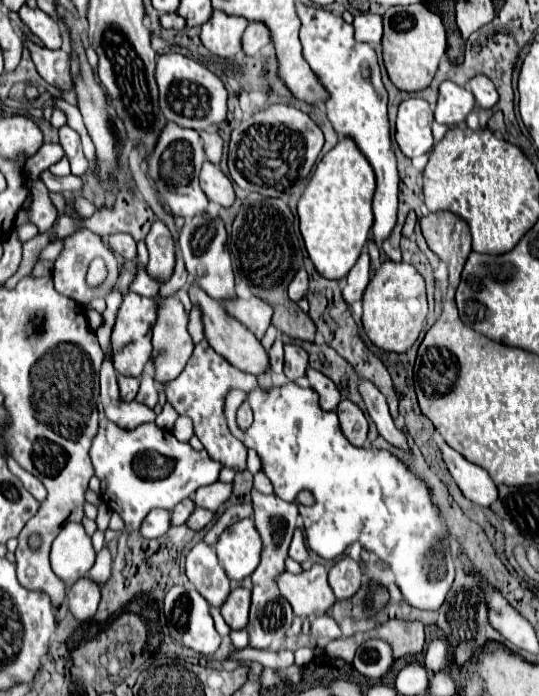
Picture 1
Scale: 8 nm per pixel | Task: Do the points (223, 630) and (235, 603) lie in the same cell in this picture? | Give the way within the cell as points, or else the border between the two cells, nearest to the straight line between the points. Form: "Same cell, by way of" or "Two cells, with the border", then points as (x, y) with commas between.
Two cells, with the border (219, 608), (222, 613), (222, 617), (224, 617), (226, 623), (228, 623), (232, 630)

